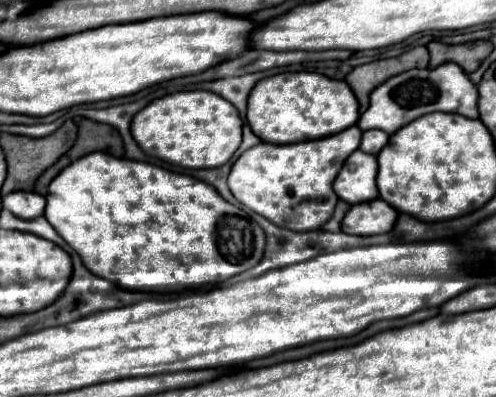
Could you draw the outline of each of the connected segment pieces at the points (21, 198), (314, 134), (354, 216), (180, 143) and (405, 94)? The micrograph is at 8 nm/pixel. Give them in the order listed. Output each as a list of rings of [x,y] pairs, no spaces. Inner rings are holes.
[[[13,191],[3,197],[3,207],[21,219],[35,219],[45,211],[45,197],[33,191]]]
[[[297,71],[261,79],[249,95],[247,121],[251,131],[267,143],[297,143],[321,139],[347,129],[359,119],[359,103],[345,81],[319,73]]]
[[[373,199],[369,203],[357,203],[353,205],[343,223],[341,231],[349,235],[379,235],[393,229],[397,221],[397,209],[389,207],[383,199]]]
[[[179,91],[155,99],[141,109],[131,121],[131,135],[151,157],[187,169],[205,169],[221,167],[233,157],[241,145],[241,127],[239,111],[221,95],[211,91]]]
[[[443,63],[435,69],[409,69],[405,73],[399,73],[385,83],[381,83],[377,89],[371,93],[371,103],[369,109],[361,115],[359,127],[363,131],[367,129],[381,129],[385,133],[395,133],[397,129],[405,127],[413,119],[435,113],[435,111],[445,111],[445,113],[459,113],[469,119],[477,119],[477,87],[469,81],[467,73],[457,67],[457,63]]]

